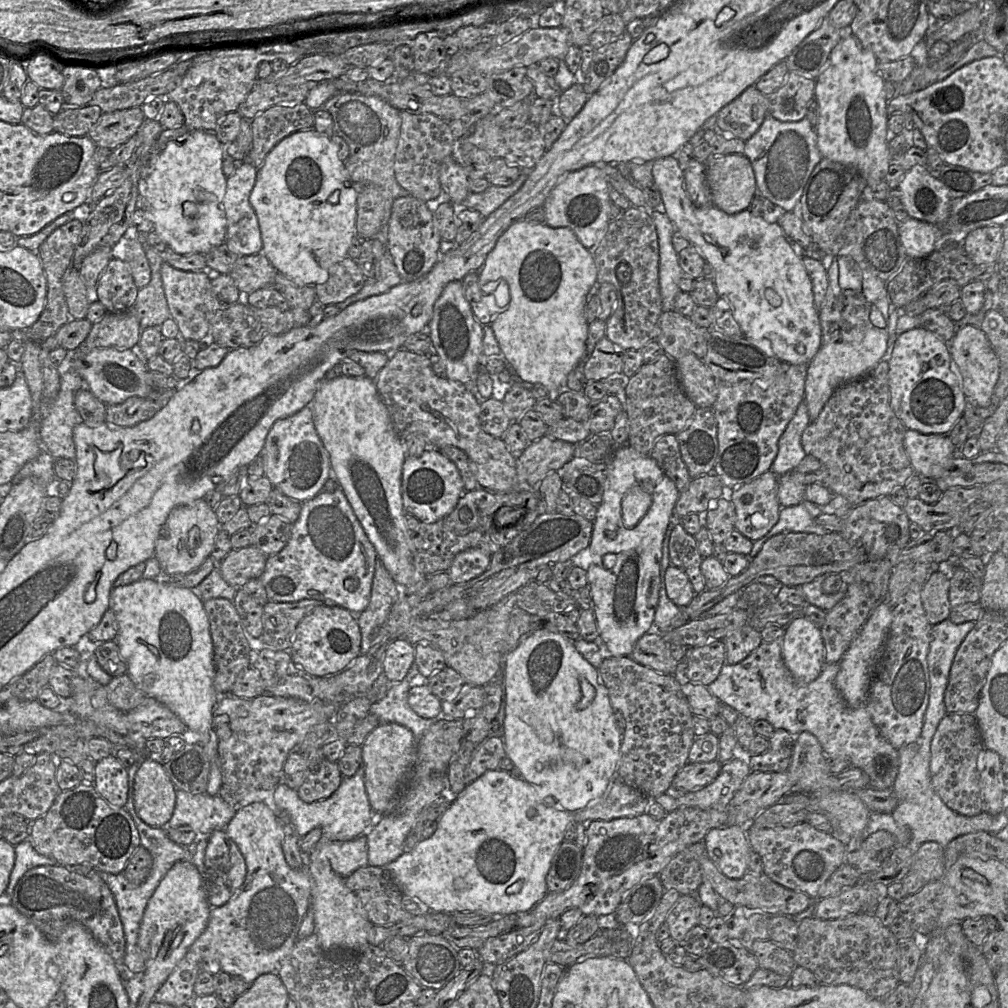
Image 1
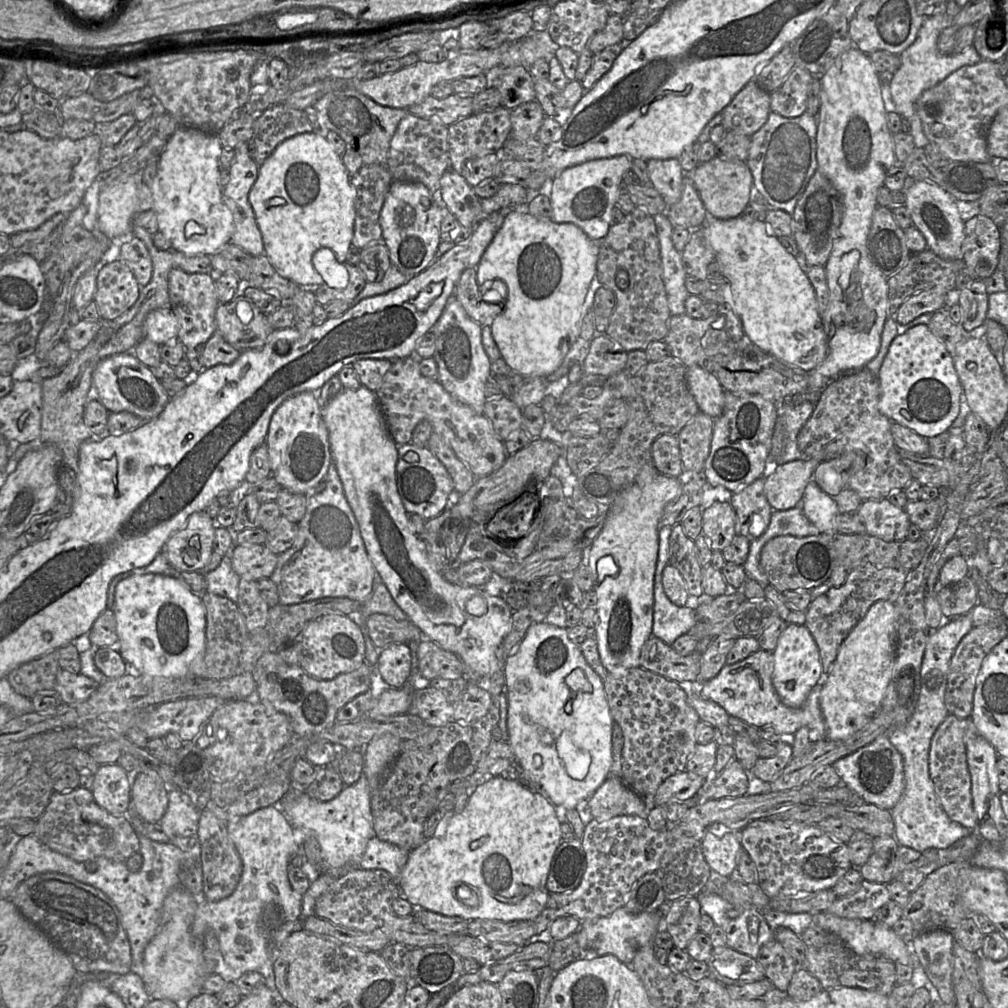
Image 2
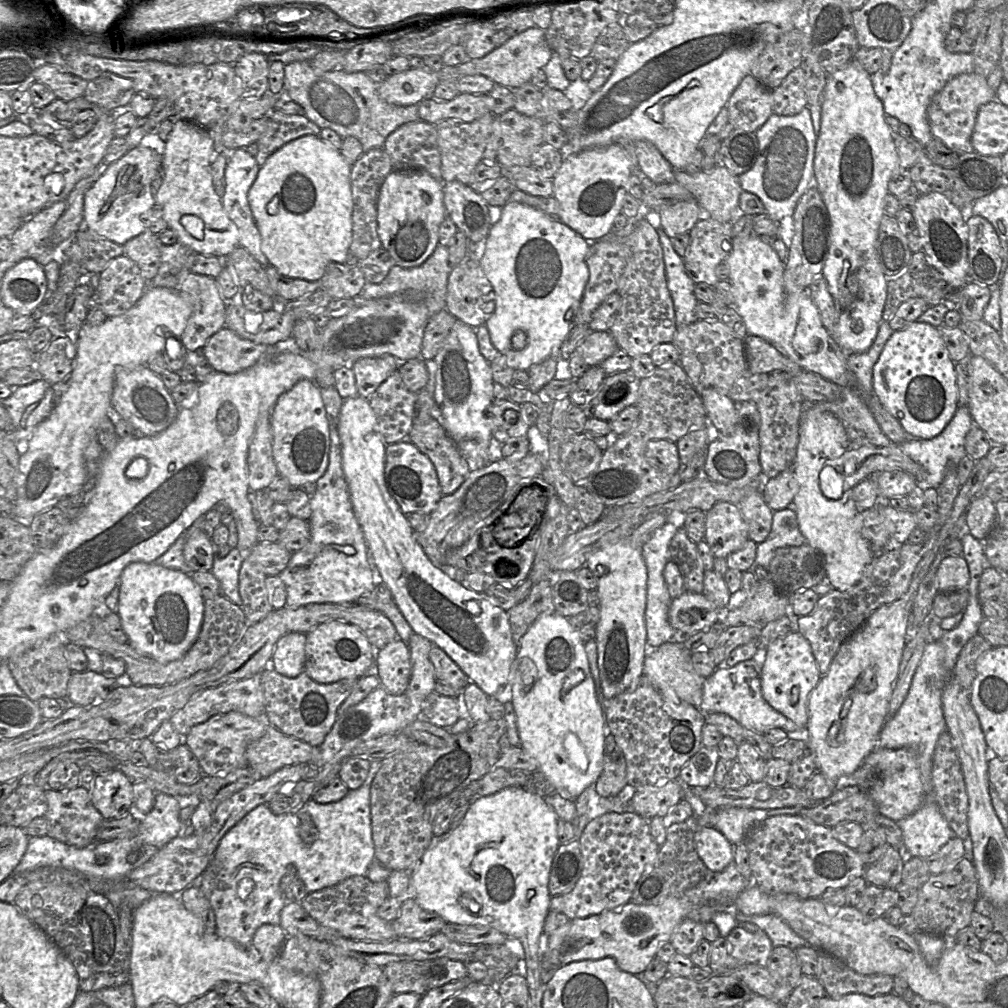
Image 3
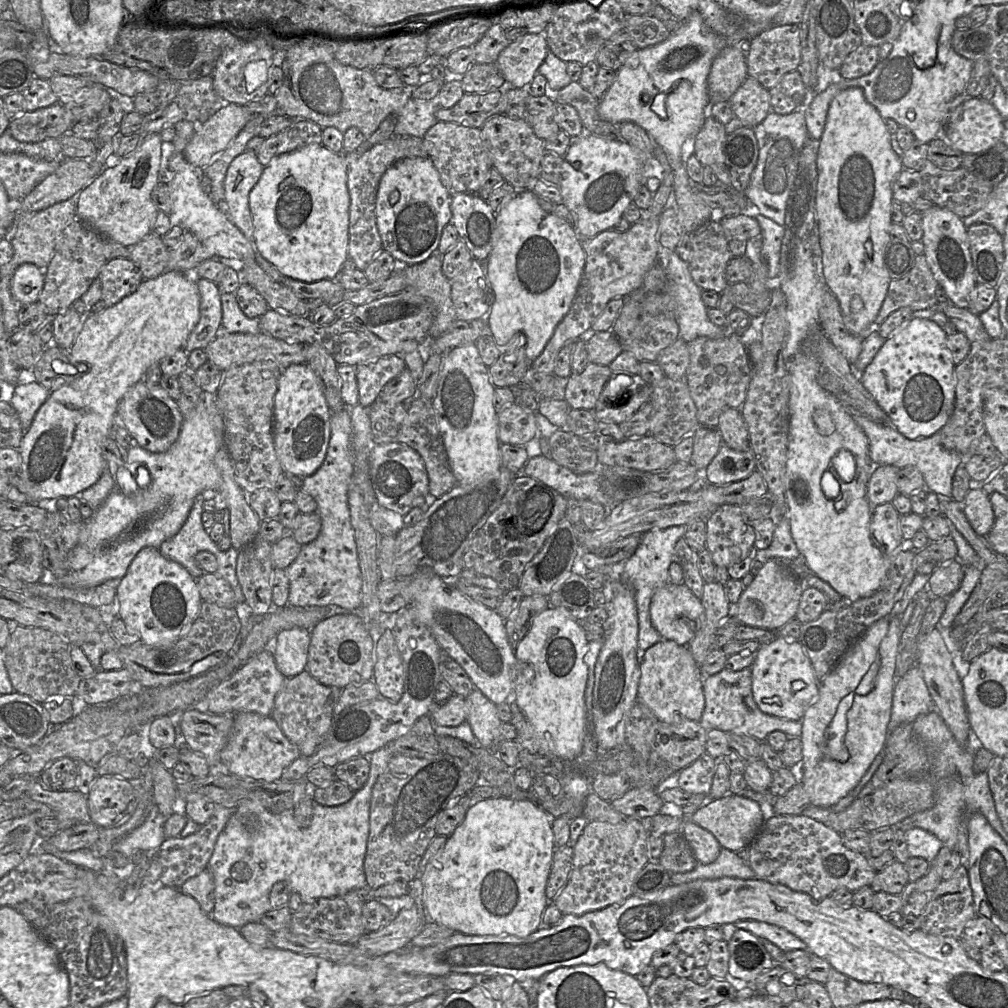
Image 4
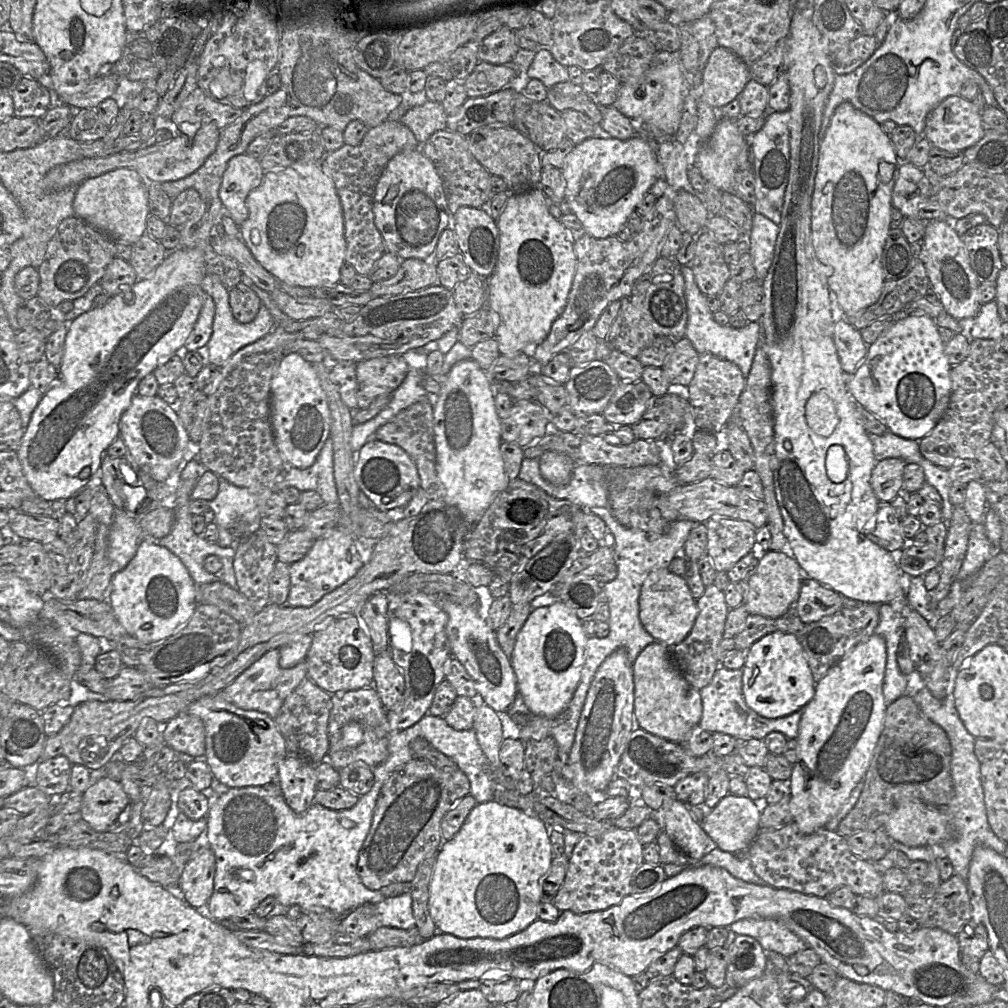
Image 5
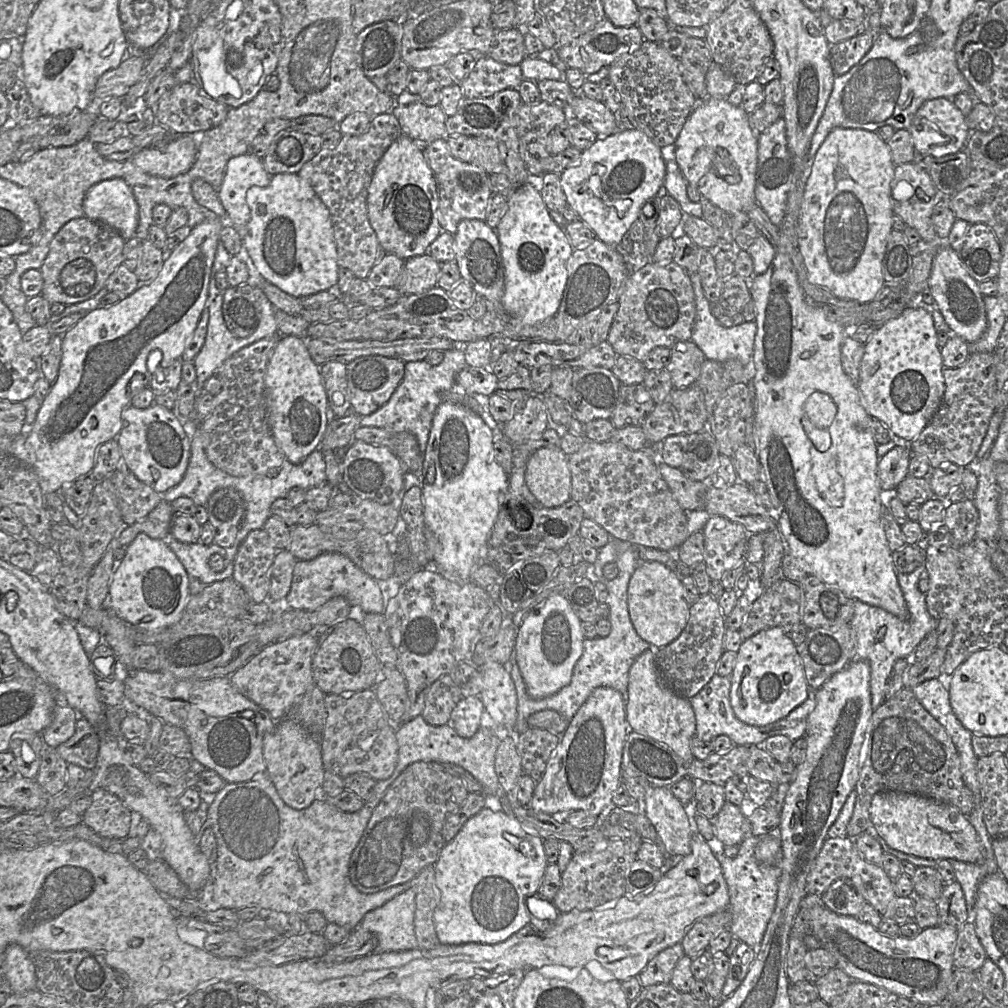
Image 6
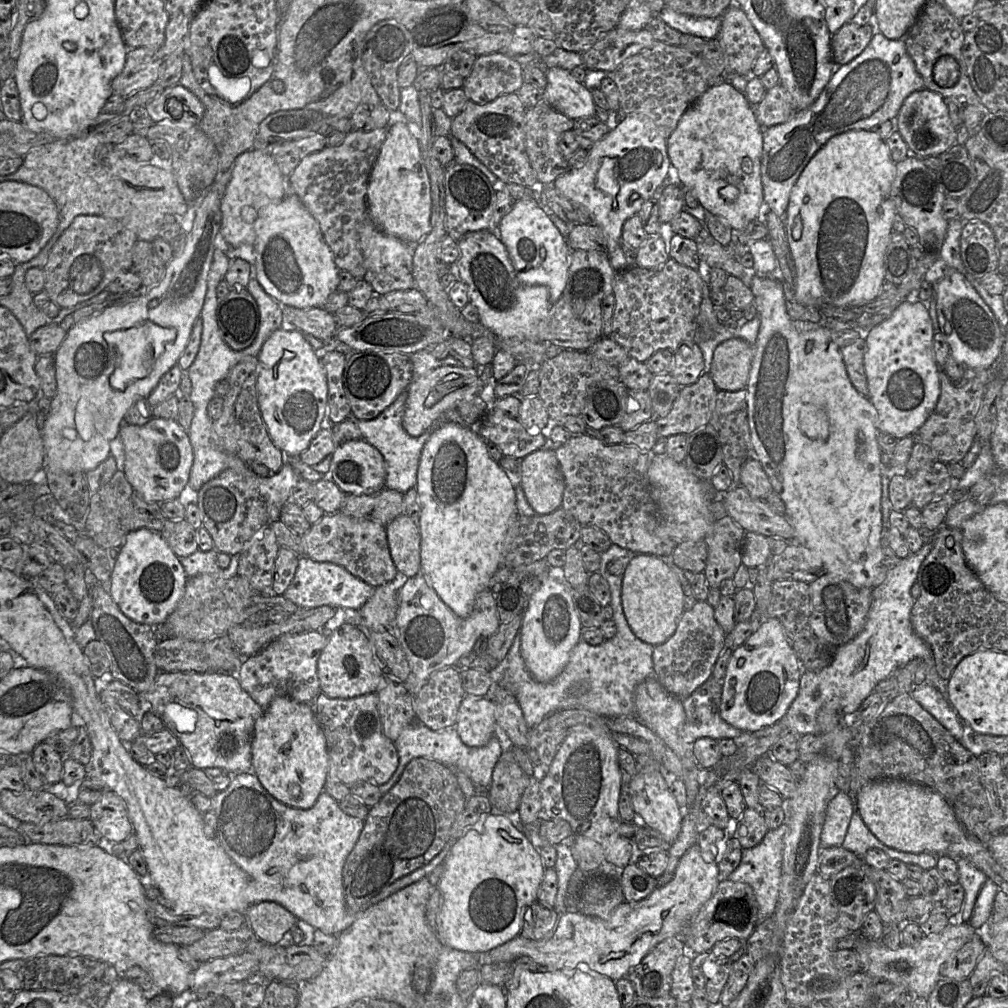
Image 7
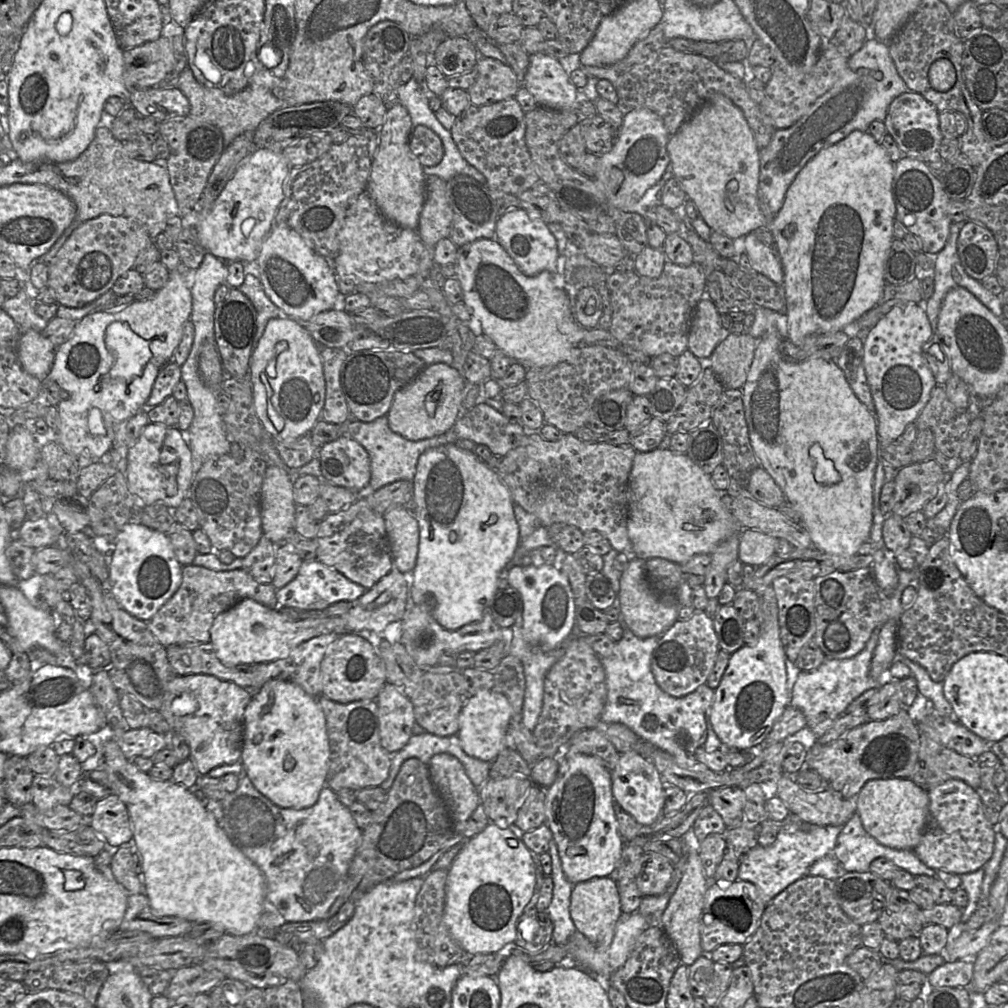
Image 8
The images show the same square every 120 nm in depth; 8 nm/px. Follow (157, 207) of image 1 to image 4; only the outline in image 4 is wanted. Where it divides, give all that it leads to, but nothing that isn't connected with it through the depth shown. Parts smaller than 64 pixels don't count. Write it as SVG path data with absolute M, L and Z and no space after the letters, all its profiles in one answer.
M184 119L179 121L174 128L173 141L171 143L163 142L162 146L161 182L168 185L173 202L172 212L169 216L174 219L175 223L180 224L184 231L191 232L212 254L213 258L232 259L243 264L253 262L255 253L250 241L203 191L200 184L203 169L198 170L184 157L183 151L194 135L197 124Z

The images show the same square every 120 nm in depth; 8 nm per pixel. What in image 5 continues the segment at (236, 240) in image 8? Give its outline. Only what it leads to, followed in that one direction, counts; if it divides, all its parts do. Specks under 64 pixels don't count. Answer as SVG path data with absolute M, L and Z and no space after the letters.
M248 154L234 156L224 172L219 197L233 221L240 226L249 216L246 198L264 177L260 161Z

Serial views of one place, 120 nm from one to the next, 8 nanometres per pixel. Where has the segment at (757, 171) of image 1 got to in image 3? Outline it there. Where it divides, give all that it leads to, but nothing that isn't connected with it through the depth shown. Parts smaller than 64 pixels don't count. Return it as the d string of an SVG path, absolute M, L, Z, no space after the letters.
M821 104L808 105L795 115L771 114L755 132L758 155L752 168L739 176L741 188L759 197L776 222L792 216L798 200L814 183L814 158L821 125Z

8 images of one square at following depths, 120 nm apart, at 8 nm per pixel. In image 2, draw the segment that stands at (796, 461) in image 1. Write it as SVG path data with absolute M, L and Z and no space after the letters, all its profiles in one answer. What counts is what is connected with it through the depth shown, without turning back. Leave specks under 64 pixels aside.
M789 399L776 400L778 416L783 428L787 431L787 443L777 465L782 465L794 460L807 459L798 446L798 434L804 427L814 411L814 403L803 401L795 403Z

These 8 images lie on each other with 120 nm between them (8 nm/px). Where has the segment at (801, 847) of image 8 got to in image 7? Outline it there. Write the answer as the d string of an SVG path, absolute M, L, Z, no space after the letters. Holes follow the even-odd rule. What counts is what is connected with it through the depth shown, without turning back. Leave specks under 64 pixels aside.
M839 791L831 799L820 837L821 849L842 846L854 812L852 797L847 792ZM783 823L777 829L769 830L755 847L743 849L740 864L727 878L748 884L753 889L758 903L758 924L771 917L776 908L781 881L784 836L787 829L787 824Z

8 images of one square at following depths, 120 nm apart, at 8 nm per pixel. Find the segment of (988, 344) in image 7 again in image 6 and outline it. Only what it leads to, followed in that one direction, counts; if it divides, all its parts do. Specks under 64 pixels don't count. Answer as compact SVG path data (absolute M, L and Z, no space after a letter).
M946 243L938 250L933 260L928 286L953 335L961 337L969 344L983 336L988 321L979 283L969 275L960 254Z

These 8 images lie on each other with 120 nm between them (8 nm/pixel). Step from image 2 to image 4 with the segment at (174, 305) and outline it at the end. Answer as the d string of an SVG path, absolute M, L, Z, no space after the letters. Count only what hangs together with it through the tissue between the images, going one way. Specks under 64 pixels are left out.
M197 278L196 283L200 294L200 317L183 346L182 350L187 353L205 349L221 332L222 304L218 284L203 278Z

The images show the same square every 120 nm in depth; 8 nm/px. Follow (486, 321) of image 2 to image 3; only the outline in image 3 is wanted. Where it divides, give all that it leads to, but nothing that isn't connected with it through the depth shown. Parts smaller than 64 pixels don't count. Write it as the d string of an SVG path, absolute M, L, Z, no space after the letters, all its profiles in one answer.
M469 256L452 268L447 284L446 309L457 320L478 328L493 313L495 301L485 302L482 288L491 285L479 262Z

